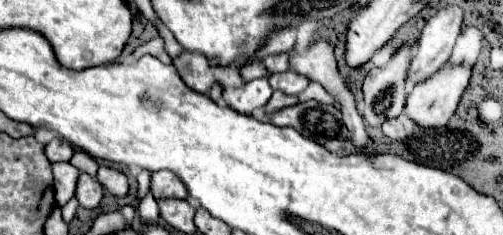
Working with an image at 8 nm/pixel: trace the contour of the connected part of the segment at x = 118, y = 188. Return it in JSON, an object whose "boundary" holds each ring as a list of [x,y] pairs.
{"boundary":[[[100,166],[98,170],[98,182],[112,194],[112,196],[126,196],[128,194],[128,180],[126,176],[116,170],[116,168],[108,168],[108,166]]]}

